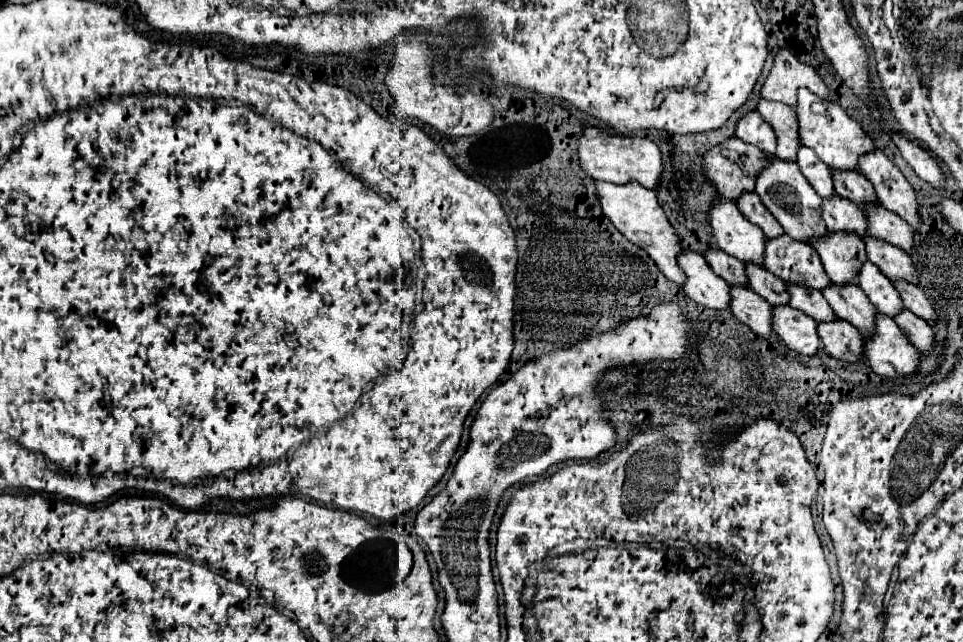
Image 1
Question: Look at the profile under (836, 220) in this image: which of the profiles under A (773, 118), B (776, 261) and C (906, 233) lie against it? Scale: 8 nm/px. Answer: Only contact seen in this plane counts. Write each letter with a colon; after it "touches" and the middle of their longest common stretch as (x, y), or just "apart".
A: apart
B: apart
C: touches (866, 219)

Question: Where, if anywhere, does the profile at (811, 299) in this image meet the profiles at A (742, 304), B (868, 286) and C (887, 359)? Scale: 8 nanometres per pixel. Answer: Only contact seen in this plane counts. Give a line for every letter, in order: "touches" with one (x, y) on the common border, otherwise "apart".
A: apart
B: apart
C: apart

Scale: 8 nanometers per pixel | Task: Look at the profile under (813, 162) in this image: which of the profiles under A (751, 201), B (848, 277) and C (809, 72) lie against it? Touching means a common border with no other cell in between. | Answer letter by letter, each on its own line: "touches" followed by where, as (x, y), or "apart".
A: apart
B: apart
C: apart

